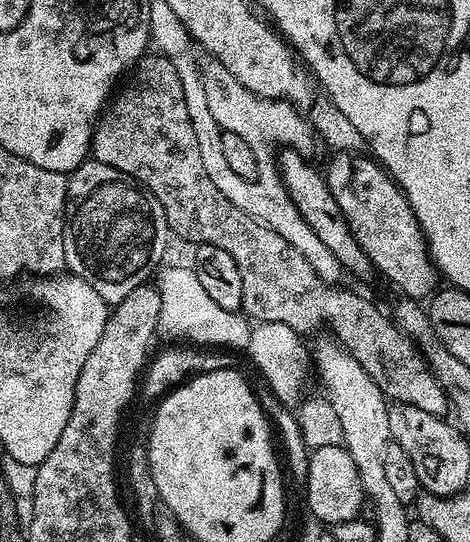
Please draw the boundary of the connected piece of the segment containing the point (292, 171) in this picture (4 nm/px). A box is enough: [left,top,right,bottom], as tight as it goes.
[278,148,373,274]

